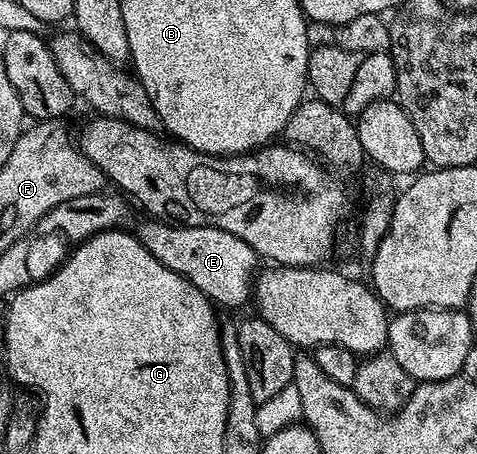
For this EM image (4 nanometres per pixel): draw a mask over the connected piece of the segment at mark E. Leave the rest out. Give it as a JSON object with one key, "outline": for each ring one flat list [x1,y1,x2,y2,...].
{"outline":[[163,219,146,220,140,223,139,229,137,228,139,242,162,265,169,267,189,283,193,283,193,287,197,287,197,291,201,291,216,306,228,305,229,308,235,309,238,305,243,305,246,301,248,304,252,300,253,282,257,276,257,268,255,269,257,254,253,251,253,247,249,247,249,243,237,239,237,235,233,235,229,231,221,231,212,225,181,225,178,223,168,223]]}

